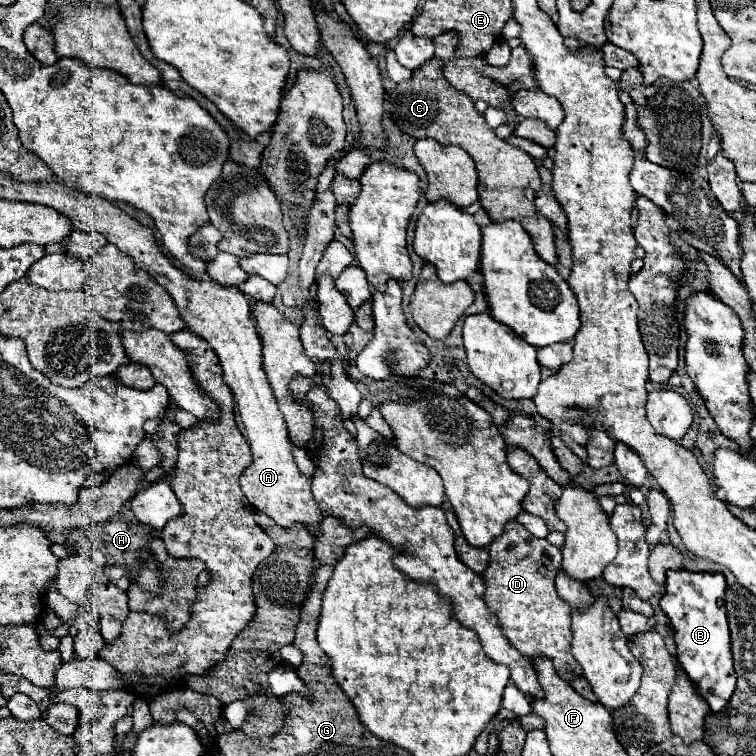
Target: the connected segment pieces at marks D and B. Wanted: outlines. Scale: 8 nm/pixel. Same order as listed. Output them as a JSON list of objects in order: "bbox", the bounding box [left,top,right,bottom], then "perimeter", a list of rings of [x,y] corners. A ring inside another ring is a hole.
[{"bbox":[482,519,582,681],"perimeter":[[[516,519],[506,523],[506,529],[488,547],[490,563],[482,579],[486,585],[484,601],[496,615],[498,627],[504,637],[526,657],[546,655],[552,659],[556,673],[564,681],[572,681],[582,675],[580,665],[570,653],[572,629],[570,629],[570,607],[556,595],[554,579],[560,571],[562,553],[550,545],[548,539],[538,539]]]},{"bbox":[660,569,736,711],"perimeter":[[[684,569],[668,571],[666,593],[660,599],[660,607],[672,623],[678,663],[712,711],[720,711],[736,687],[730,653],[730,631],[724,609],[724,587],[726,579],[722,573],[690,573]]]}]

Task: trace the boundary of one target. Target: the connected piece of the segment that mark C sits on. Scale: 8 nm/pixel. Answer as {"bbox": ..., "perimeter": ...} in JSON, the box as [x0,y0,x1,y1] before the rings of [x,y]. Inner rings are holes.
{"bbox":[388,57,558,265],"perimeter":[[[432,57],[426,65],[422,65],[418,71],[414,71],[410,81],[398,83],[390,91],[388,101],[388,113],[394,117],[396,125],[406,131],[408,135],[416,139],[436,139],[438,143],[446,145],[458,145],[462,147],[474,161],[478,169],[478,195],[480,203],[490,215],[492,221],[506,221],[516,219],[532,237],[536,253],[550,265],[558,265],[556,255],[556,243],[554,243],[554,225],[544,219],[532,201],[526,199],[524,189],[528,187],[542,187],[538,169],[528,157],[528,153],[508,145],[506,141],[498,139],[494,135],[494,129],[488,127],[484,121],[484,115],[480,115],[474,107],[474,103],[468,99],[468,95],[462,95],[460,91],[452,91],[450,83],[444,77],[444,63],[438,57]]]}

